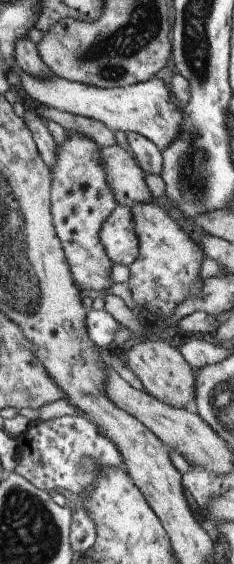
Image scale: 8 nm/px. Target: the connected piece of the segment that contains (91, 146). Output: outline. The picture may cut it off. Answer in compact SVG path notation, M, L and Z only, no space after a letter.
M71 130L61 143L55 145L54 162L50 169L52 226L71 277L83 293L105 291L112 284L110 269L113 263L101 245L100 229L117 203L106 184L105 176L100 147L90 137Z

